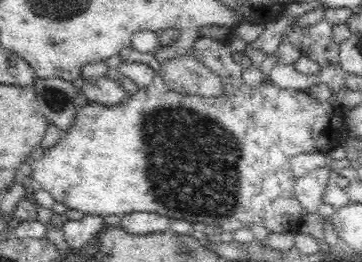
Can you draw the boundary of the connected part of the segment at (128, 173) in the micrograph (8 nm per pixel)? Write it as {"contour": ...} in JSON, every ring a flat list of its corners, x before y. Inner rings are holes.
{"contour":[[163,29,156,33,157,42,159,42,158,49,153,53,141,53,132,48,123,49,120,52,120,57,123,62,127,63,143,63,149,65,156,73,154,82,147,88,139,88,137,93,128,96,125,102,117,105,104,106,95,102,89,101,83,107,77,107,75,113,75,121,71,123,71,127,67,131,63,131,59,142,54,147,48,150,43,150,35,155,34,161,30,164,31,179,36,188,43,188,55,198,55,201,64,203,69,209,77,209,86,214,93,215,118,215,124,216,133,212,149,212,156,213,170,217,171,219,183,219,189,223,204,223,205,225,214,225,218,231,234,232,237,229,246,227,246,225,263,225,273,233,287,233,298,231,301,225,301,219,307,215,307,210,303,208,300,201,294,194,294,183,296,177,291,171,289,165,290,159,294,155,303,153,327,152,339,147,346,140,345,132,345,113,338,104,331,105,326,100,319,102,314,99,307,90,296,90,294,88,282,88,273,83,261,83,260,86,247,86,242,81,242,68,240,63,236,63,232,58,230,47,226,42,219,42,211,38,199,38,195,42,192,50,195,58,199,63,203,63,205,67,209,67,214,75,217,75,223,80,223,95,221,97,201,97,201,96,187,96,184,93,172,92,164,83,163,77,160,76,160,66,162,63,158,61,155,54,159,53,161,49,169,47,175,41,180,33,175,29]]}

